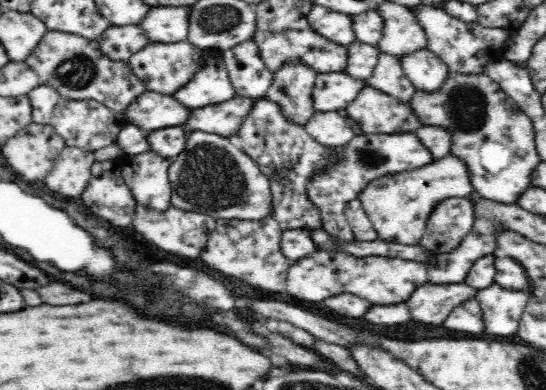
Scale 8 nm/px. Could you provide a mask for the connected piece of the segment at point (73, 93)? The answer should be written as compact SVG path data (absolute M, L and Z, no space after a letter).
M49 30L40 40L40 44L33 50L33 54L28 56L25 62L34 70L39 77L39 81L45 86L54 88L59 95L66 99L93 99L105 104L110 110L118 113L122 117L126 108L147 92L145 84L134 75L128 61L112 60L100 51L100 43L96 39L89 39L69 32Z

